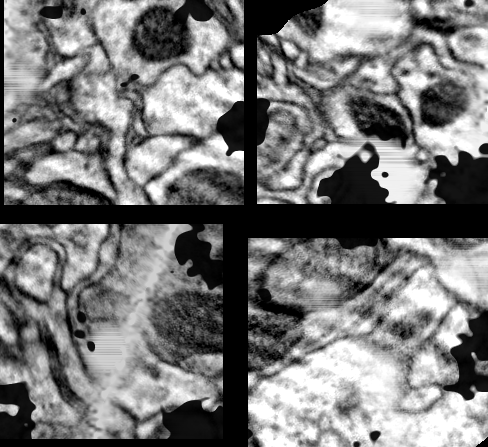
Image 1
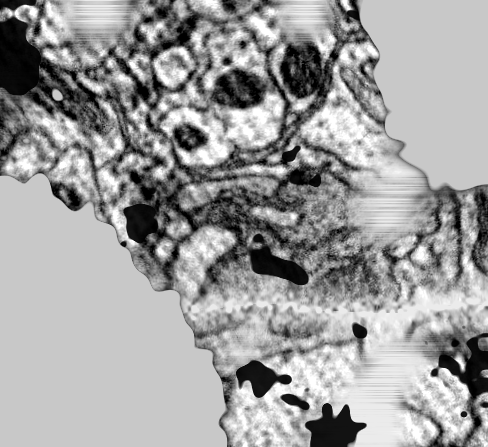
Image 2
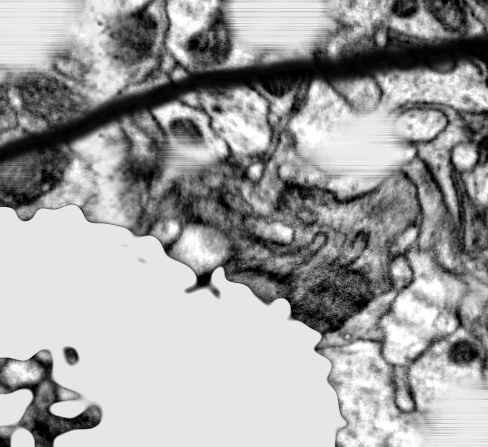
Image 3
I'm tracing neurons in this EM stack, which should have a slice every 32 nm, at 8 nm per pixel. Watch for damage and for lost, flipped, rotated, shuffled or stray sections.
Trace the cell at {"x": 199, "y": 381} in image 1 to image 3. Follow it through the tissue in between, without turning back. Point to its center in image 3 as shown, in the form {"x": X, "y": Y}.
{"x": 428, "y": 309}

